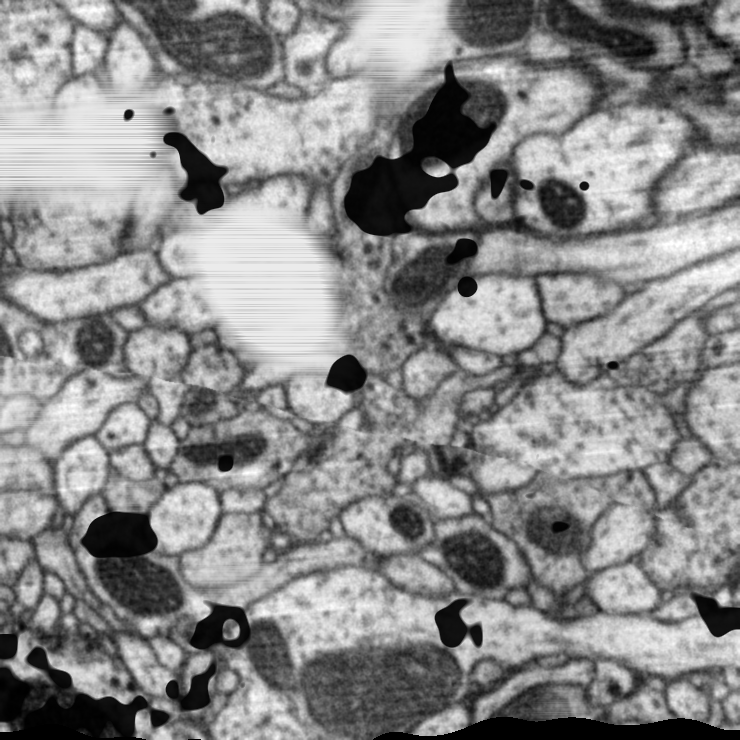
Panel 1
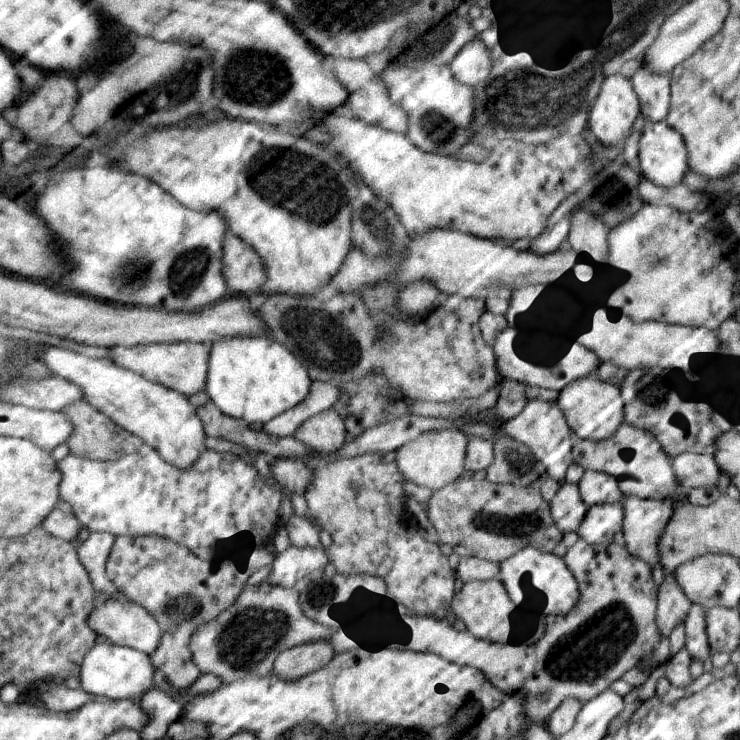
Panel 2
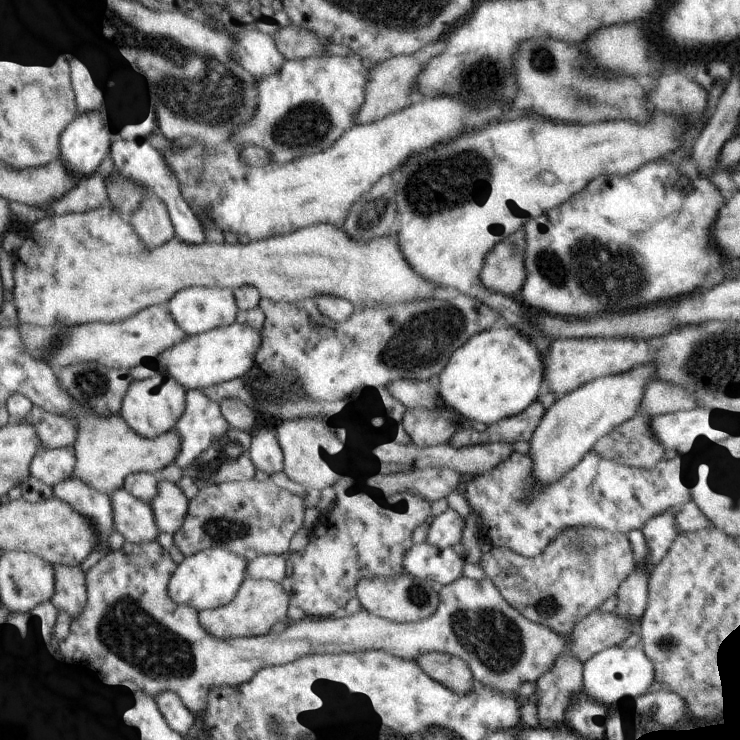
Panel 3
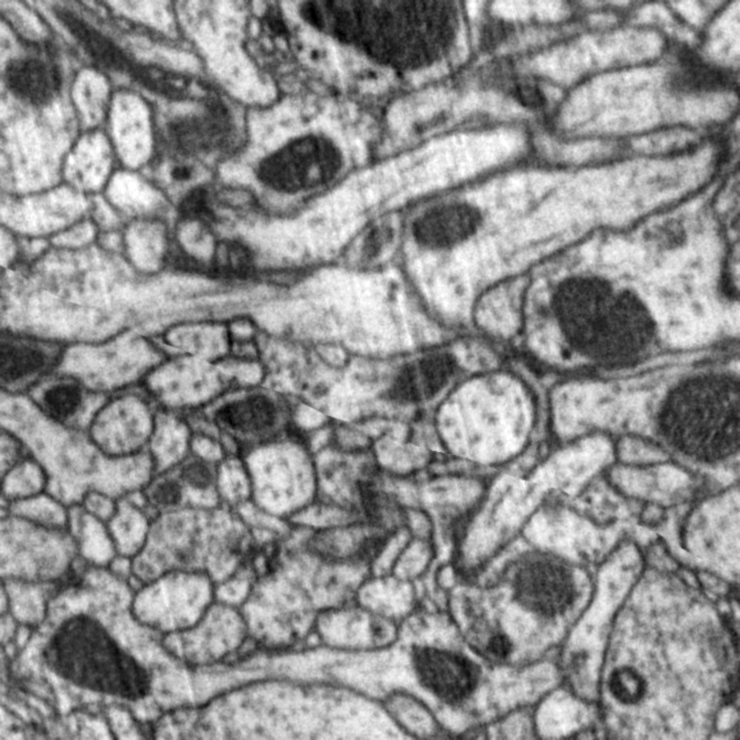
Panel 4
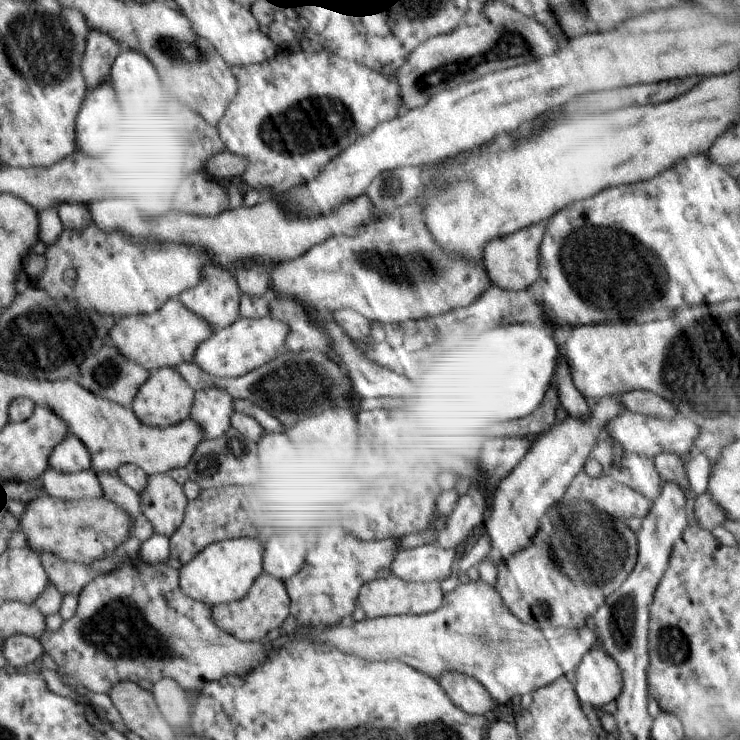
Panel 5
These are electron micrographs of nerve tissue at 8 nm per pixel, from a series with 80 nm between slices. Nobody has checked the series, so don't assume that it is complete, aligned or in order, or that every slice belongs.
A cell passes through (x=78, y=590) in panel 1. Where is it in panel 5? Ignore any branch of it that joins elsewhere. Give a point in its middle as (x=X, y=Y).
(x=69, y=577)

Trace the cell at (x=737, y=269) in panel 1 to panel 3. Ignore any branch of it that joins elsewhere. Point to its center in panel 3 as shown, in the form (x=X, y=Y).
(x=566, y=430)

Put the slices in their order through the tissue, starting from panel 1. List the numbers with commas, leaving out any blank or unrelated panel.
1, 2, 3, 4, 5

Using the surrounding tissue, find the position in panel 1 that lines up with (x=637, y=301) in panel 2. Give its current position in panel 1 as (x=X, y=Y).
(x=114, y=245)

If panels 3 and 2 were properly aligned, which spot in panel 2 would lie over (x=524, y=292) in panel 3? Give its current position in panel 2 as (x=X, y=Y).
(x=215, y=292)

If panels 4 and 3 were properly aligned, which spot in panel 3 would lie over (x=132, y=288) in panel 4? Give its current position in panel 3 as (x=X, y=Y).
(x=140, y=255)

